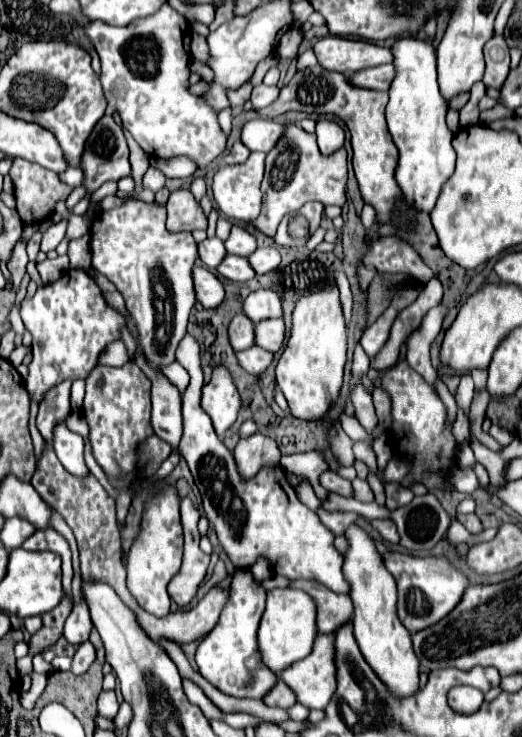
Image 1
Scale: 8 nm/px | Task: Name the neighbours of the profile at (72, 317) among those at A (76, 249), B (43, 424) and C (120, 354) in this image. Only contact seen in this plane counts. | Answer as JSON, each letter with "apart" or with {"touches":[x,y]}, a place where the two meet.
{"A":{"touches":[79,269]},"B":{"touches":[52,387]},"C":{"touches":[105,347]}}

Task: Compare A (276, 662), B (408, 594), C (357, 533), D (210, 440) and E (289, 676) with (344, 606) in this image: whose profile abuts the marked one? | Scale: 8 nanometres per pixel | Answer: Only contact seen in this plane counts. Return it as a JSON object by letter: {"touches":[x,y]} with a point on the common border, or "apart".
{"A":{"touches":[315,603]},"B":"apart","C":{"touches":[353,606]},"D":{"touches":[321,584]},"E":{"touches":[327,632]}}

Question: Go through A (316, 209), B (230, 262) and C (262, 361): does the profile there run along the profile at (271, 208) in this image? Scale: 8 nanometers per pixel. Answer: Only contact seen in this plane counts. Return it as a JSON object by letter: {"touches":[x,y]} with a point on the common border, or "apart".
{"A":{"touches":[312,200]},"B":"apart","C":"apart"}

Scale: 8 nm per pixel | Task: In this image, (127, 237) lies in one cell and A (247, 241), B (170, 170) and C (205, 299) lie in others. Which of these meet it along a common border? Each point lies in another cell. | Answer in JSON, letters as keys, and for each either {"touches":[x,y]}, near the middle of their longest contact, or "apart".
{"A":"apart","B":"apart","C":{"touches":[193,284]}}

